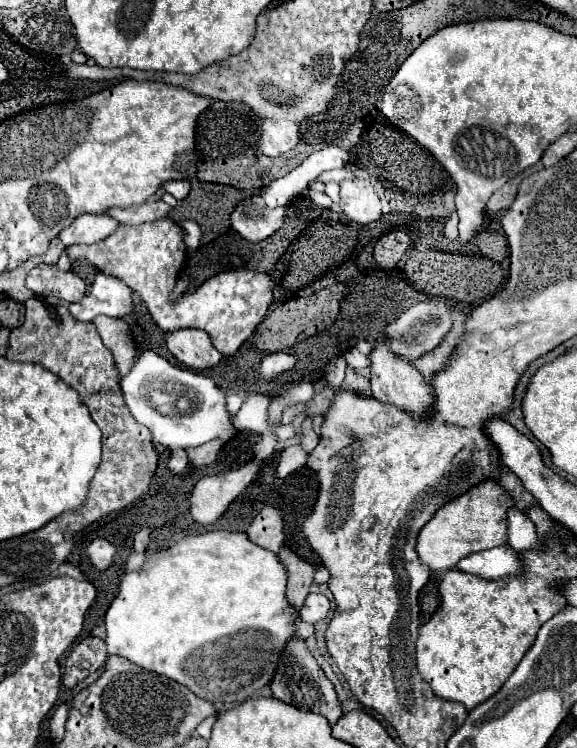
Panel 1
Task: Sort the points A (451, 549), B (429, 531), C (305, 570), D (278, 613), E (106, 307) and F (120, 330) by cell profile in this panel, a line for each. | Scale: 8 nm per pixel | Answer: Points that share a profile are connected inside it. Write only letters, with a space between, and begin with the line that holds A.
A B
C
D
E
F

